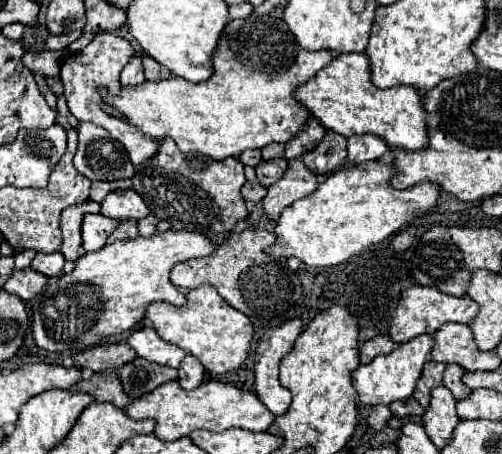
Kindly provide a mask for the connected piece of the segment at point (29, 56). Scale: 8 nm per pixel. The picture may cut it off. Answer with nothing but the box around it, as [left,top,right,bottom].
[22,51,66,77]

